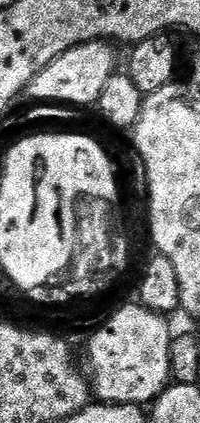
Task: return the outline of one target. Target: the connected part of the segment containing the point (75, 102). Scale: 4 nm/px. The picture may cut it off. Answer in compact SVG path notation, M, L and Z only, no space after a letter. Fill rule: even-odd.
M87 42L62 52L34 80L30 80L26 94L36 104L59 104L69 108L76 106L95 107L99 103L106 80L117 73L116 54L111 45L101 42Z

